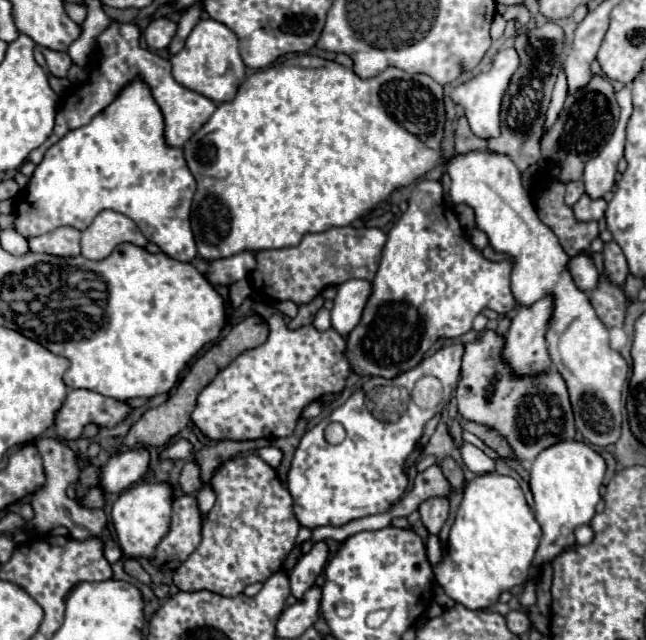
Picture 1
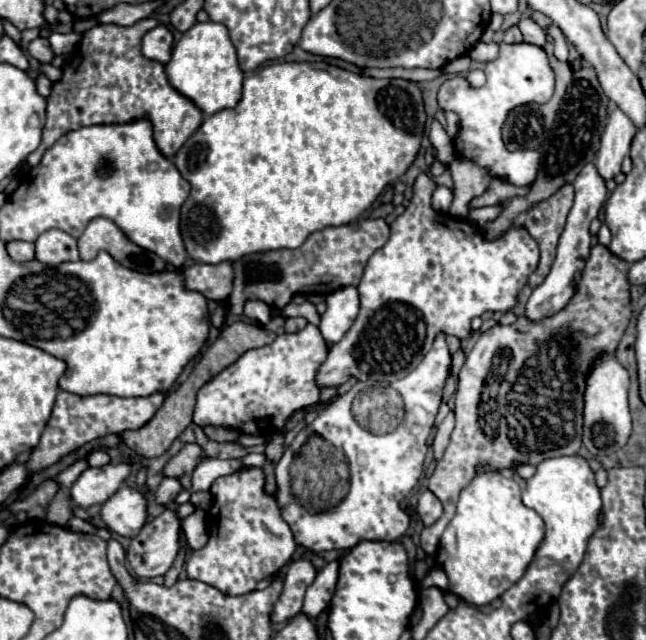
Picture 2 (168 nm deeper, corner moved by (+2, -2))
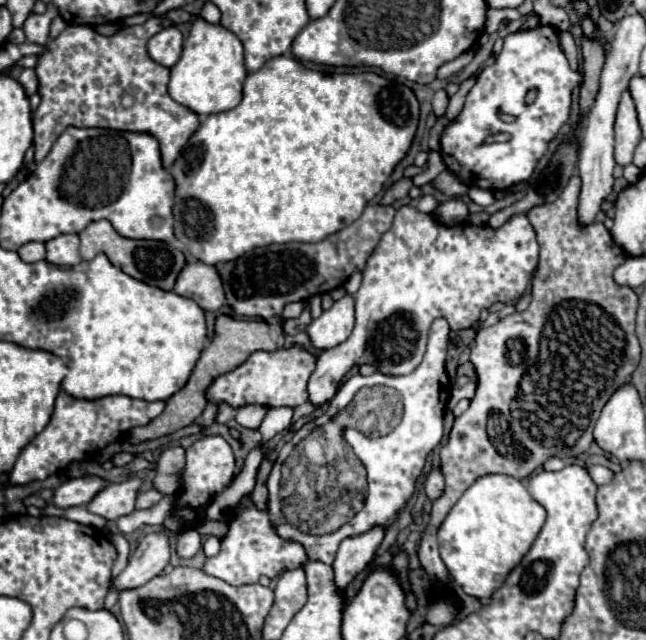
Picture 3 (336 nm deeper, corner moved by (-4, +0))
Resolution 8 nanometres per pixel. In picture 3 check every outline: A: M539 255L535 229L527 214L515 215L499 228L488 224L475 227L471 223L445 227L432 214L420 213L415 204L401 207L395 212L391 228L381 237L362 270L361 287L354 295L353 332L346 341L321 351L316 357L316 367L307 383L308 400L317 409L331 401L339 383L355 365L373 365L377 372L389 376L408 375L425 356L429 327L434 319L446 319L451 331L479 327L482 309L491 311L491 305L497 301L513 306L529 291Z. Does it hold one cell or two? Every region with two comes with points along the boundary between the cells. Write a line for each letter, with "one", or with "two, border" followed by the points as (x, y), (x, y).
A: one

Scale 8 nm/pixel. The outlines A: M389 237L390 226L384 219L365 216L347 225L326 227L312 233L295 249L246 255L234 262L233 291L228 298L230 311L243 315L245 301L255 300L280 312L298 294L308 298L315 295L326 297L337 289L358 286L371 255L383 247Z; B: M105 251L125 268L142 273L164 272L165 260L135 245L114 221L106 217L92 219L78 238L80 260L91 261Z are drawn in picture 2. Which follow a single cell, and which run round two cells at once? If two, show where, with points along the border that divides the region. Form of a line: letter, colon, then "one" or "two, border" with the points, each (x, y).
A: one
B: one

